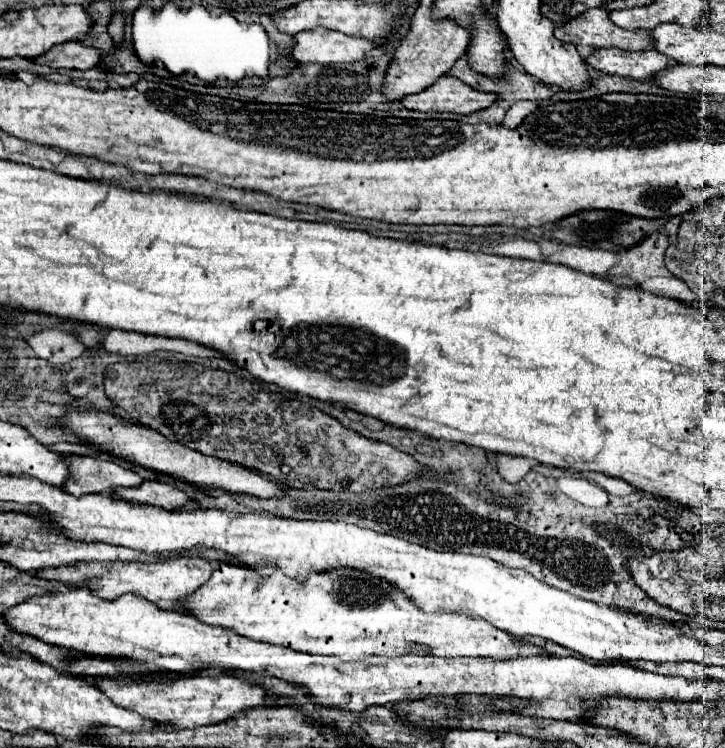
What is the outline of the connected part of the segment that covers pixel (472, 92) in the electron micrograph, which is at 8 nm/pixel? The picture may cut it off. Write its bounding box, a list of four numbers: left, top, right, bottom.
[402,76,498,114]

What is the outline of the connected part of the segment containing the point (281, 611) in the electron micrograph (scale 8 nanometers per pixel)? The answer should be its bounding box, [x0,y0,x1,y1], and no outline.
[186,562,548,662]

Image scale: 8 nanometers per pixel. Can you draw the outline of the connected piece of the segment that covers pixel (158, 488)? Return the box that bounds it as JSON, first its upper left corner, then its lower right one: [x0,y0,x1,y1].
[116,480,190,510]

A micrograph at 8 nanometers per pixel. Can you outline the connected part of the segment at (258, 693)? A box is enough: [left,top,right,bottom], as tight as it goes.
[98,676,288,730]

